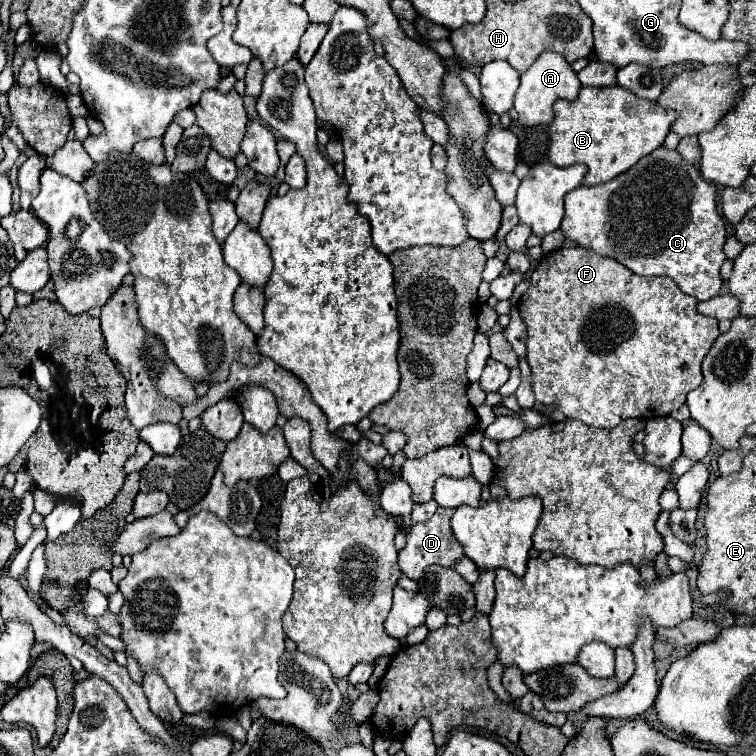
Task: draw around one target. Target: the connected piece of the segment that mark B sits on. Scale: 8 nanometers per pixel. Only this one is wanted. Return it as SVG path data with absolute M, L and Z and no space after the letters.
M581 88L577 100L555 102L555 118L549 128L549 160L559 168L585 164L589 172L583 184L597 186L627 172L643 156L663 146L675 122L677 114L671 108L637 98L625 88Z

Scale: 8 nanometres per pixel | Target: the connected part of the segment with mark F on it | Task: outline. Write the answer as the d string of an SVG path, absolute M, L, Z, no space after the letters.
M581 246L561 248L557 252L545 254L543 260L539 262L537 270L531 274L531 286L521 296L517 308L521 312L521 318L523 318L525 326L527 326L527 340L525 340L527 342L527 362L531 366L531 380L533 380L535 400L543 406L561 410L571 420L579 420L579 422L583 422L587 426L595 426L595 428L615 428L627 418L651 420L651 418L657 418L657 416L667 416L673 410L677 410L685 402L685 396L691 390L695 390L703 384L701 362L707 356L713 342L717 340L717 336L721 334L719 328L717 328L717 320L699 314L697 312L697 300L691 298L691 296L685 296L679 290L679 286L673 282L673 278L639 276L639 274L631 272L629 268L625 268L623 264L619 264L617 260L601 256L601 254L597 254L593 250L587 250L587 248L581 248Z

